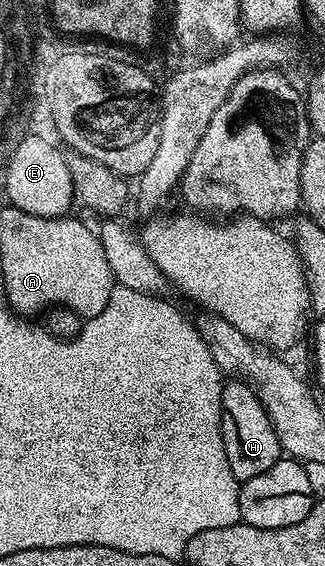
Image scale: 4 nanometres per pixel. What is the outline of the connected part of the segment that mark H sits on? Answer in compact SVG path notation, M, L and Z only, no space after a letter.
M238 379L227 380L222 386L222 438L230 470L240 483L252 479L252 475L260 475L260 471L268 471L283 456L276 431L260 399L249 385Z

